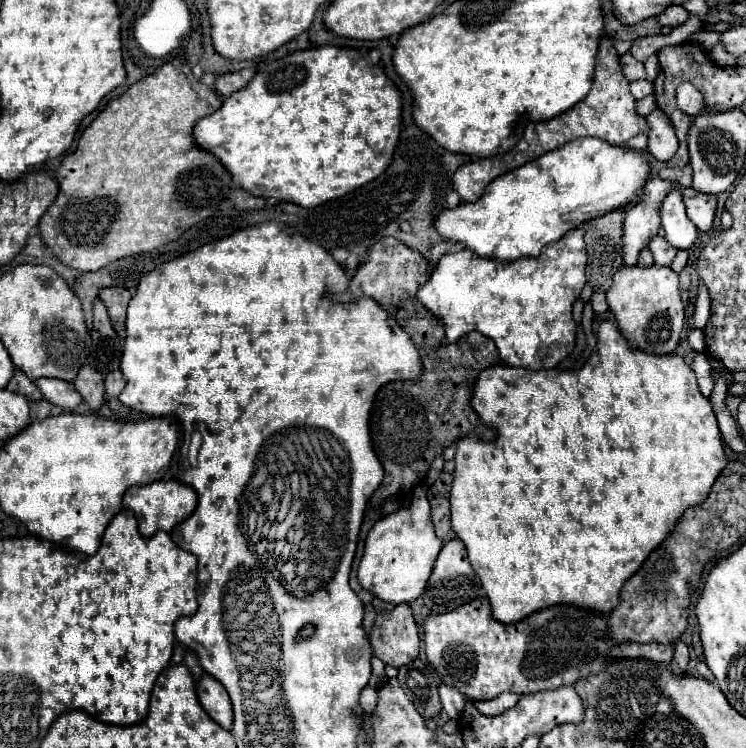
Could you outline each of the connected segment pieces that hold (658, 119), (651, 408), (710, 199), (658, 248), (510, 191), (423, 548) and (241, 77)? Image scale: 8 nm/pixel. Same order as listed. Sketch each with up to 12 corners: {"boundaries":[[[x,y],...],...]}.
{"boundaries":[[[656,108],[648,152],[660,162],[672,160],[678,138],[664,112]],[[682,356],[484,368],[452,530],[498,622],[604,612],[728,462]],[[682,188],[688,218],[706,232],[716,214],[716,196]],[[652,236],[648,248],[654,264],[670,266],[676,248],[662,236]],[[578,138],[442,210],[482,258],[538,256],[636,204],[638,152]],[[426,485],[366,536],[358,582],[384,602],[422,594],[442,548]],[[244,68],[216,78],[214,90],[222,96],[244,88],[256,70]]]}

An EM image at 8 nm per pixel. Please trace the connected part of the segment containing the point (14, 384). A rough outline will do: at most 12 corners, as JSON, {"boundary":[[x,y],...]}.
{"boundary":[[14,372],[6,390],[40,400],[42,394],[24,372]]}

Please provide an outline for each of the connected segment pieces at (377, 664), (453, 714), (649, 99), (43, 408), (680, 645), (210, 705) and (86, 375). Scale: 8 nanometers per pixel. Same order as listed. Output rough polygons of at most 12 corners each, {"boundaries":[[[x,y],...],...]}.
{"boundaries":[[[372,656],[370,686],[378,688],[386,682],[384,662]],[[438,686],[444,712],[456,720],[464,708],[464,694],[456,688]],[[654,96],[636,102],[636,112],[648,116],[656,108]],[[48,400],[30,402],[30,418],[44,420],[50,416]],[[684,642],[674,644],[674,666],[686,672],[690,650]],[[204,674],[196,694],[208,716],[232,730],[232,702],[224,686]],[[82,366],[72,384],[92,410],[104,402],[102,374]]]}

